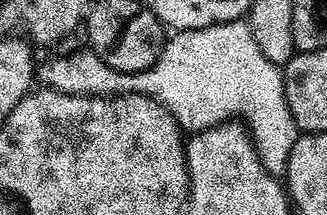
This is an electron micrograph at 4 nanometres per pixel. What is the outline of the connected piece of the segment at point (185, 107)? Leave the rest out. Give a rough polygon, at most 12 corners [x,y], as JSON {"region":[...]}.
{"region":[[246,20],[181,29],[153,67],[40,60],[58,93],[144,93],[188,134],[232,119],[287,171],[301,135]]}

